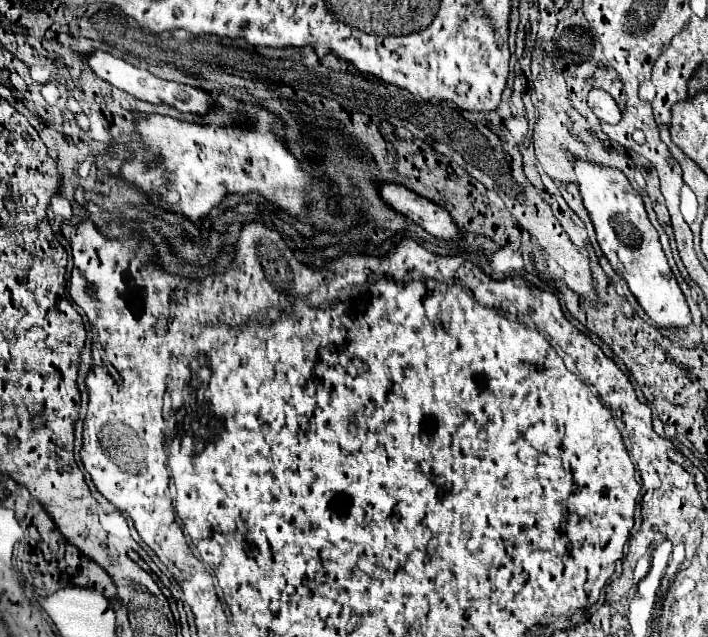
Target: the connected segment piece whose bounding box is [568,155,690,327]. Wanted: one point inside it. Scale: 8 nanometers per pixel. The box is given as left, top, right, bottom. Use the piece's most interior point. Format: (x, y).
(629, 241)

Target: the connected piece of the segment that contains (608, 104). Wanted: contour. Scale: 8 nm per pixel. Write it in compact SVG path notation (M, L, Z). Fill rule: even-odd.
M592 89L588 95L588 105L600 121L612 123L612 125L620 121L620 109L612 99L612 95L606 93L604 89Z

